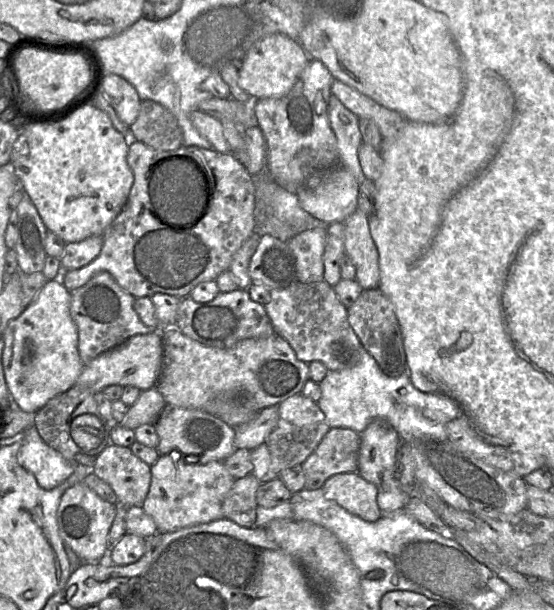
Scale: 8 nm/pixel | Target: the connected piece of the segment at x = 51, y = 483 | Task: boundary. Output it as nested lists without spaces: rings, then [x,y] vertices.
[[[34,425],[22,433],[22,445],[17,460],[35,476],[39,486],[45,490],[62,484],[74,473],[76,465],[82,465],[67,461],[46,444]]]

